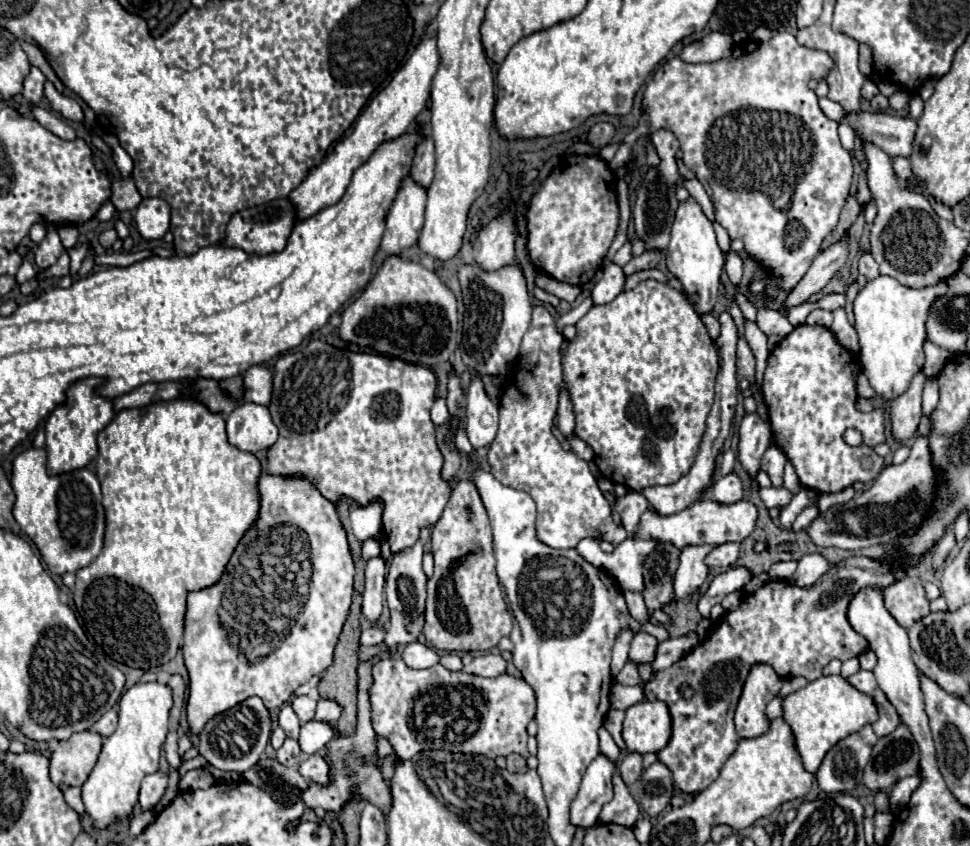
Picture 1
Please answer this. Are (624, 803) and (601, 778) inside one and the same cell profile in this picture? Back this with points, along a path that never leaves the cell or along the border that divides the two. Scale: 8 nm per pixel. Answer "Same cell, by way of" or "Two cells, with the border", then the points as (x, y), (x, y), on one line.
Two cells, with the border (597, 823), (598, 816), (600, 815), (602, 808), (613, 798), (612, 778), (615, 774), (615, 771), (617, 771)

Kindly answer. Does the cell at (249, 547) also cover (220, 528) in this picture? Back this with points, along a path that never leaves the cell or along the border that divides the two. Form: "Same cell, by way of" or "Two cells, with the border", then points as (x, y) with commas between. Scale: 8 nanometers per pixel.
Two cells, with the border (187, 602), (190, 592), (209, 588), (217, 584), (217, 581), (220, 581), (240, 540), (256, 523), (260, 511), (260, 493), (257, 485), (263, 471)

